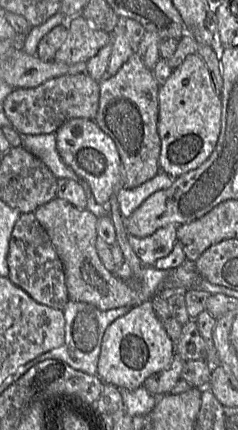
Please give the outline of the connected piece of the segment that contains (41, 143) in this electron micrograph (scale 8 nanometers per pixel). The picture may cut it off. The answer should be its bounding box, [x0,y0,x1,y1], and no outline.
[21,134,90,189]

